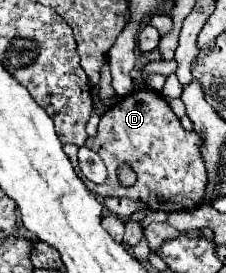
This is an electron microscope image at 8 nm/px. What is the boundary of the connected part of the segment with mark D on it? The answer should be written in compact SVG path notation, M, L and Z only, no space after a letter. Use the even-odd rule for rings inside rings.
M140 89L110 107L108 113L104 113L100 119L98 135L86 139L84 145L96 151L108 167L108 177L102 185L94 185L84 177L82 171L78 171L78 177L94 195L138 199L146 203L148 209L160 209L166 213L194 209L202 203L206 167L198 151L198 135L194 135L194 131L182 129L180 119L156 91ZM120 163L128 163L136 171L138 179L132 187L124 187L116 179L116 169Z

